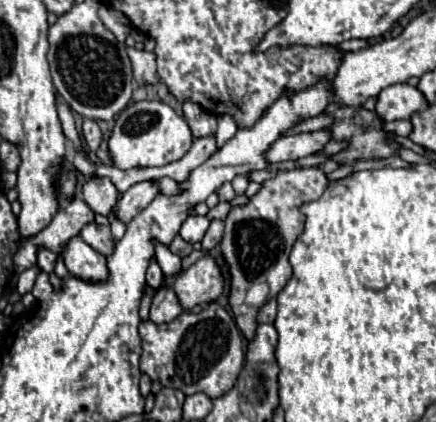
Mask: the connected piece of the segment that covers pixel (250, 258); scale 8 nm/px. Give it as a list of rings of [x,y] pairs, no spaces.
[[[316,167],[294,169],[294,171],[278,171],[278,175],[266,183],[262,189],[250,199],[244,207],[232,207],[226,219],[226,231],[222,237],[222,253],[230,265],[232,285],[230,285],[230,305],[236,317],[238,329],[250,341],[254,339],[254,331],[258,327],[256,317],[250,317],[256,309],[244,303],[246,291],[254,283],[268,283],[270,297],[276,297],[278,291],[288,283],[292,275],[292,267],[288,263],[290,247],[294,239],[304,231],[304,215],[300,207],[318,199],[328,187],[328,179]]]

